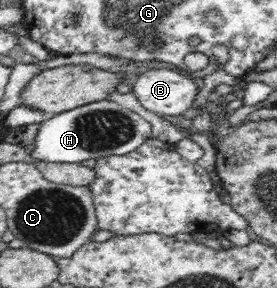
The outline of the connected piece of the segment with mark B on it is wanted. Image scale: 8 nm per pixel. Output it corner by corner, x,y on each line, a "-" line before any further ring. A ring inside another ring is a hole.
159,68
139,73
133,83
132,91
147,111
162,117
163,115
183,115
193,111
195,108
194,97
199,88
185,71
175,72
167,68

